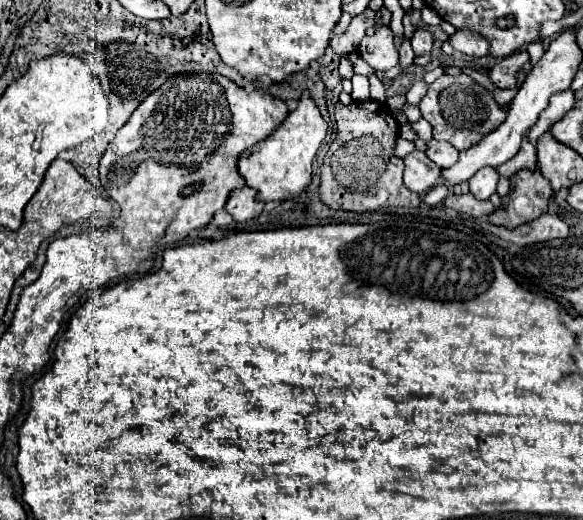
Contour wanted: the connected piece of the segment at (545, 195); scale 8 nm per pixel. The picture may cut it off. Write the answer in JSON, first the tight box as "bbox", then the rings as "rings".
{"bbox":[488,169,552,229],"rings":[[[538,169],[518,171],[510,181],[512,185],[508,197],[502,201],[504,205],[492,215],[488,215],[488,223],[506,229],[516,229],[518,225],[538,219],[548,209],[552,189],[550,181],[546,181],[538,173]]]}

